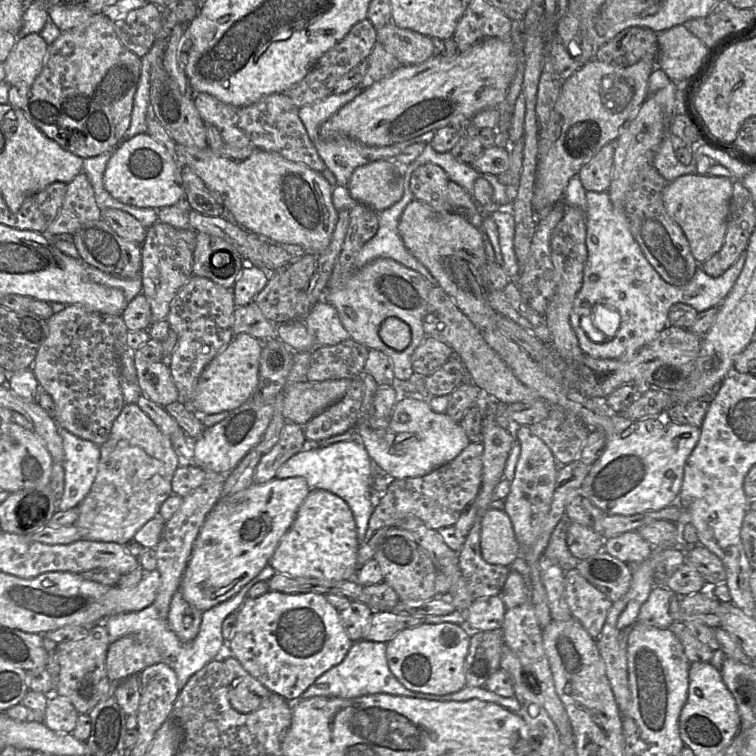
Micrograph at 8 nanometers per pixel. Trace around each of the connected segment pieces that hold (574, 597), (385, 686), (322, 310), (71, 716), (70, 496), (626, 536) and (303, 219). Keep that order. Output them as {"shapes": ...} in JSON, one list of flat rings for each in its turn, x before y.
{"shapes":[[[577,568,565,572,564,585,565,598,573,618,596,640,613,603,590,584]],[[365,639,352,643,349,652,342,662,317,678,302,694,301,698,308,699,320,696,351,699,385,693,430,701,441,701,441,699,436,699,432,694,422,694,421,692,418,693,405,688,389,669,386,658,386,646,387,644,384,642,374,642]],[[324,299,311,308,303,321,317,346,336,345,351,338,335,307]],[[53,694,48,697,43,714,43,723,59,733,72,733,78,718,78,712,69,700]],[[60,428,64,450,64,489,58,500,58,510,77,507,90,491,95,479,99,461,99,446,89,440,81,439]],[[635,530,604,540,602,549,626,564,637,565,650,557,653,546]],[[176,144,176,154,180,166,190,167,209,189,217,192,222,197,224,207,228,211,228,221,239,225,251,233,266,237,278,244,297,245,303,249,304,254,319,256,328,247,338,220,338,211,332,202,333,187,320,172,314,171,304,164,286,160,278,153,265,152,256,148,234,149,224,145,223,150,217,153,213,152,209,147,204,149,193,149]]]}

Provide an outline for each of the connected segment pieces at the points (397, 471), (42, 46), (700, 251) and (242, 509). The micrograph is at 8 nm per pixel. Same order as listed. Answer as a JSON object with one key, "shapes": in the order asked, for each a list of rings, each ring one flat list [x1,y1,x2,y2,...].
{"shapes":[[[403,397,394,406,390,416,390,423,385,430,374,431,365,423,367,415,361,415,352,428,355,441,363,444,373,463,383,469,393,479,421,477,447,464,456,458,471,442,459,422,454,421,446,413,432,410,426,399]],[[39,33,18,37,4,62,5,79,10,86,31,87,41,73,48,45]],[[704,174,680,176,669,182,663,189,665,209,683,230,692,255,699,264,716,254,724,243,732,192,732,179]],[[274,477,263,484,252,483,242,491,220,498,199,529,183,573,179,590,185,601,204,612,237,594,269,564,269,560,293,524,299,507,310,491,303,477,286,479]]]}

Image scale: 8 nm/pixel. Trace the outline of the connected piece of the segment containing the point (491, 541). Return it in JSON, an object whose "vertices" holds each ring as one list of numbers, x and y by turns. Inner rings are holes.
{"vertices":[[489,508,483,514,480,547,483,559,489,564,511,566,520,556,520,545,504,510]]}

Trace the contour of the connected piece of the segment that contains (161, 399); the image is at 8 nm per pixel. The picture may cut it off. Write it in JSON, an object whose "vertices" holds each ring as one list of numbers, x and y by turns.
{"vertices":[[137,350,133,359,142,395,162,407,178,401,178,390,166,361,148,362]]}

